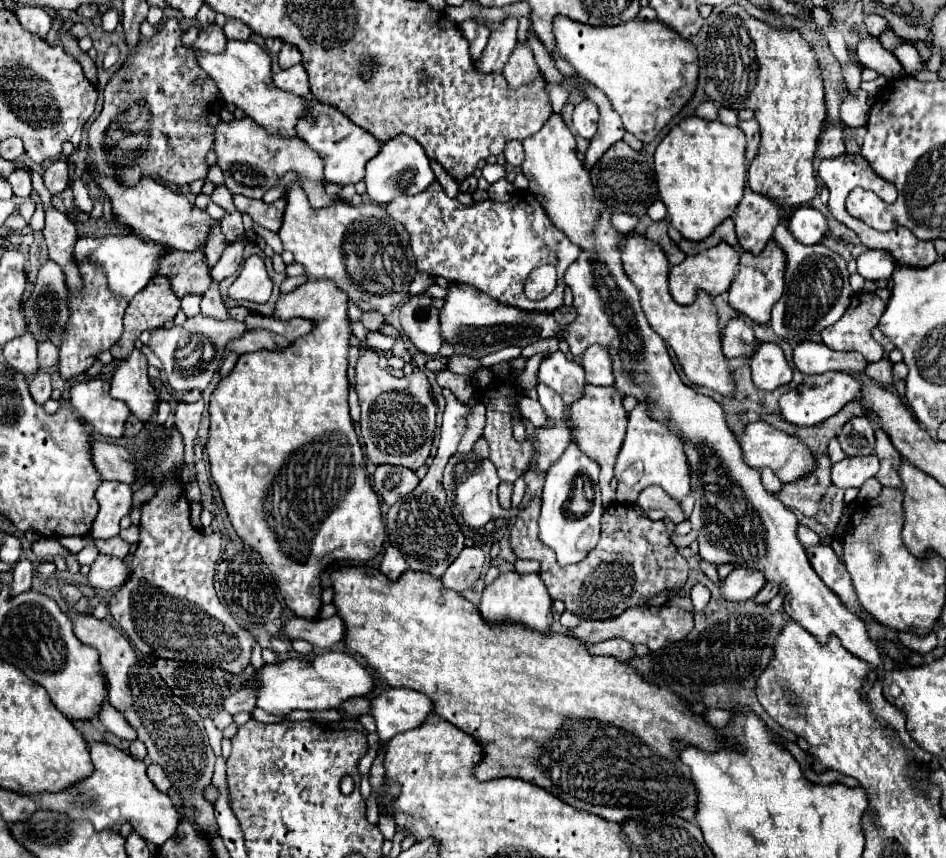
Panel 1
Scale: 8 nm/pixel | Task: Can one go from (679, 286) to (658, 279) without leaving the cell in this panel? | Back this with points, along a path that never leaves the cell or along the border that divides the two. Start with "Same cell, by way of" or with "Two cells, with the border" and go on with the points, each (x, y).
Two cells, with the border (671, 265), (668, 276), (669, 291), (672, 298), (678, 304), (682, 306), (693, 304), (694, 300), (697, 300), (698, 290), (706, 292)

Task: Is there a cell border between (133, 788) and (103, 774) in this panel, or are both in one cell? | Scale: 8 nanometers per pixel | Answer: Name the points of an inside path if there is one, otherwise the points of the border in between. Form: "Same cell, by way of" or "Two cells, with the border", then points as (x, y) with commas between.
Same cell, by way of (118, 781)

